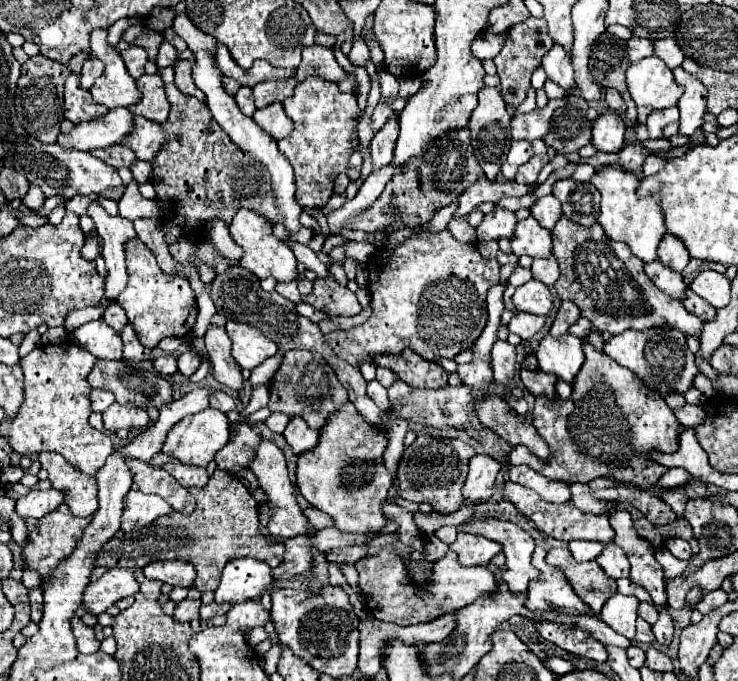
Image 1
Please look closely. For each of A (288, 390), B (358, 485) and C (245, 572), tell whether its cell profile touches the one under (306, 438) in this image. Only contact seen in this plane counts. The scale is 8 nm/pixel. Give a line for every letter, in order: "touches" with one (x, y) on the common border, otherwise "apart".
A: touches (305, 422)
B: touches (313, 447)
C: apart

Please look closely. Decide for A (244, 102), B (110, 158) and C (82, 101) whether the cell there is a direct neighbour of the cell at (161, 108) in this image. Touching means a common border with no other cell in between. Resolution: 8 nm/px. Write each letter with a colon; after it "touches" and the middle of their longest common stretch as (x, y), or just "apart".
A: apart
B: apart
C: apart

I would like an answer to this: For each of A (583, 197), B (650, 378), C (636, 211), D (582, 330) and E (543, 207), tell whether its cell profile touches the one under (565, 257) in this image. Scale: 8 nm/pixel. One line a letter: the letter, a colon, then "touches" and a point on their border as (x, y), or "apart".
A: touches (578, 223)
B: touches (651, 327)
C: touches (619, 241)
D: touches (589, 320)
E: touches (556, 222)

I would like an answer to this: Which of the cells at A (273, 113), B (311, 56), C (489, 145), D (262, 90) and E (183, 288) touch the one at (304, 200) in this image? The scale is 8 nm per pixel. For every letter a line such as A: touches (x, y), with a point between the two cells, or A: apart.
A: touches (290, 119)
B: touches (319, 77)
C: apart
D: touches (291, 93)
E: apart

